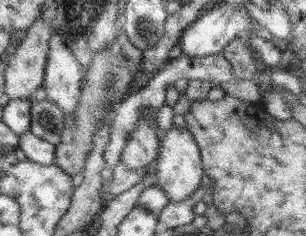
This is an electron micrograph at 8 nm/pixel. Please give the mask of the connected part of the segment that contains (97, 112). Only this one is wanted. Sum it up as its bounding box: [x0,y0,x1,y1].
[55,50,133,178]

